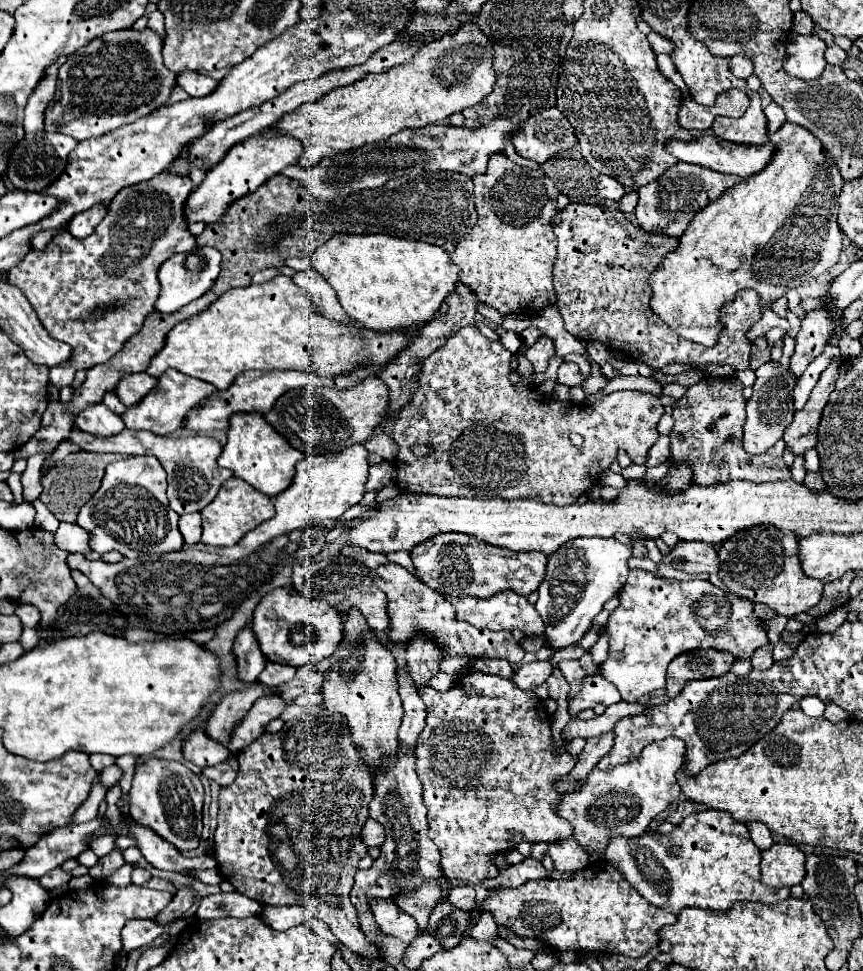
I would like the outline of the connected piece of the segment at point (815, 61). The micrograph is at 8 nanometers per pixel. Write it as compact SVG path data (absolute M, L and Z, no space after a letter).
M792 34L788 40L788 56L784 58L784 70L802 80L818 78L826 66L824 50L826 44L816 34L814 36L800 36Z

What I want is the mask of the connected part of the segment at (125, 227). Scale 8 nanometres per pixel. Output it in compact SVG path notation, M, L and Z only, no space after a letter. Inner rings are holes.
M166 174L120 190L90 238L78 240L70 232L62 232L44 252L28 252L20 264L10 268L8 280L24 292L50 336L74 346L70 366L50 368L52 386L58 390L70 386L76 370L110 360L142 328L160 292L156 278L160 264L172 254L192 252L196 246L182 210L190 192L190 178L166 178ZM104 304L112 304L114 310L100 320L80 320Z

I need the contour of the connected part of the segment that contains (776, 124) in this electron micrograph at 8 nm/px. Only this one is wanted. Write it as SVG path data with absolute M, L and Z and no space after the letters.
M774 102L764 108L764 114L766 114L766 124L768 124L768 134L774 134L786 122L784 110L778 108Z

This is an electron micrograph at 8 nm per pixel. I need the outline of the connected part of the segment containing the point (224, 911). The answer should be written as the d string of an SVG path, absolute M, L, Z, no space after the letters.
M219 893L215 896L202 898L202 908L198 908L198 918L200 920L210 920L210 918L224 918L224 916L234 916L234 918L250 918L250 916L260 916L262 906L256 904L254 900L236 893L236 896Z

